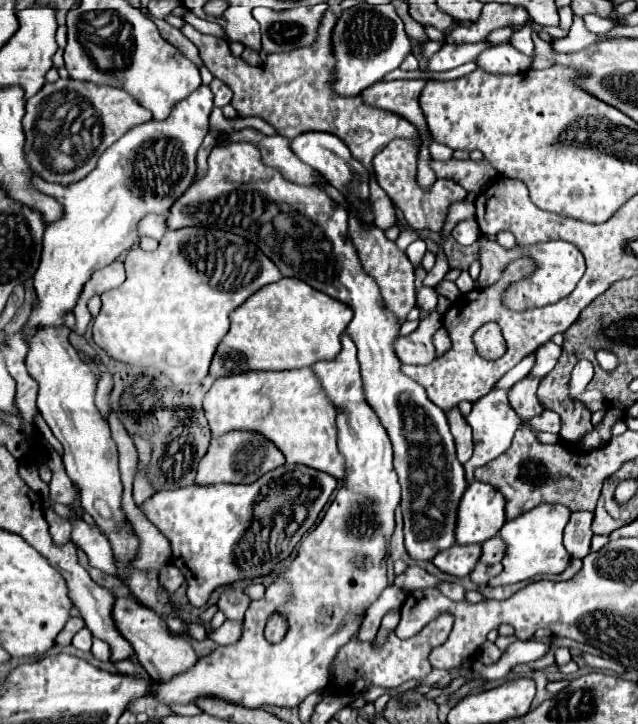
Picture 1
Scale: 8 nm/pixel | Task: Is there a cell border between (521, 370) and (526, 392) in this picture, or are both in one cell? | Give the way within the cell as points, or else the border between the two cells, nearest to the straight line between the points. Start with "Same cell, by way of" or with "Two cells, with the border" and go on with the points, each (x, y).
Two cells, with the border (507, 392), (511, 389), (511, 387), (514, 384), (530, 375)

